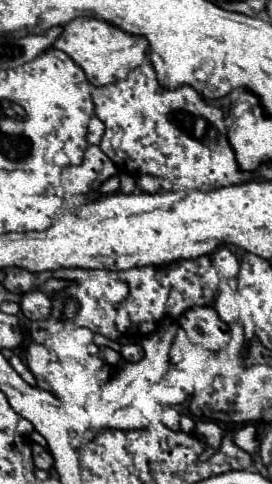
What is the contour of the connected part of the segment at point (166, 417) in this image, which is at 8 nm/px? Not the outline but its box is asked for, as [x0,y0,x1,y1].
[160,406,180,430]

